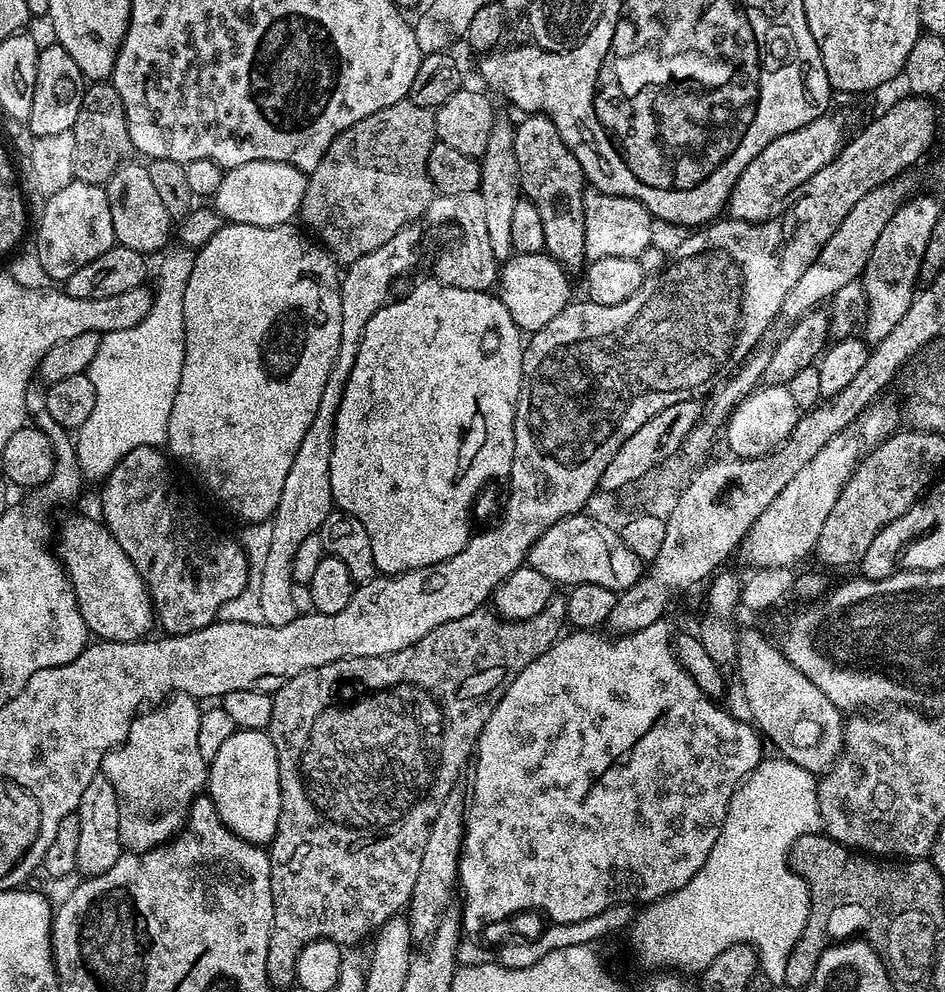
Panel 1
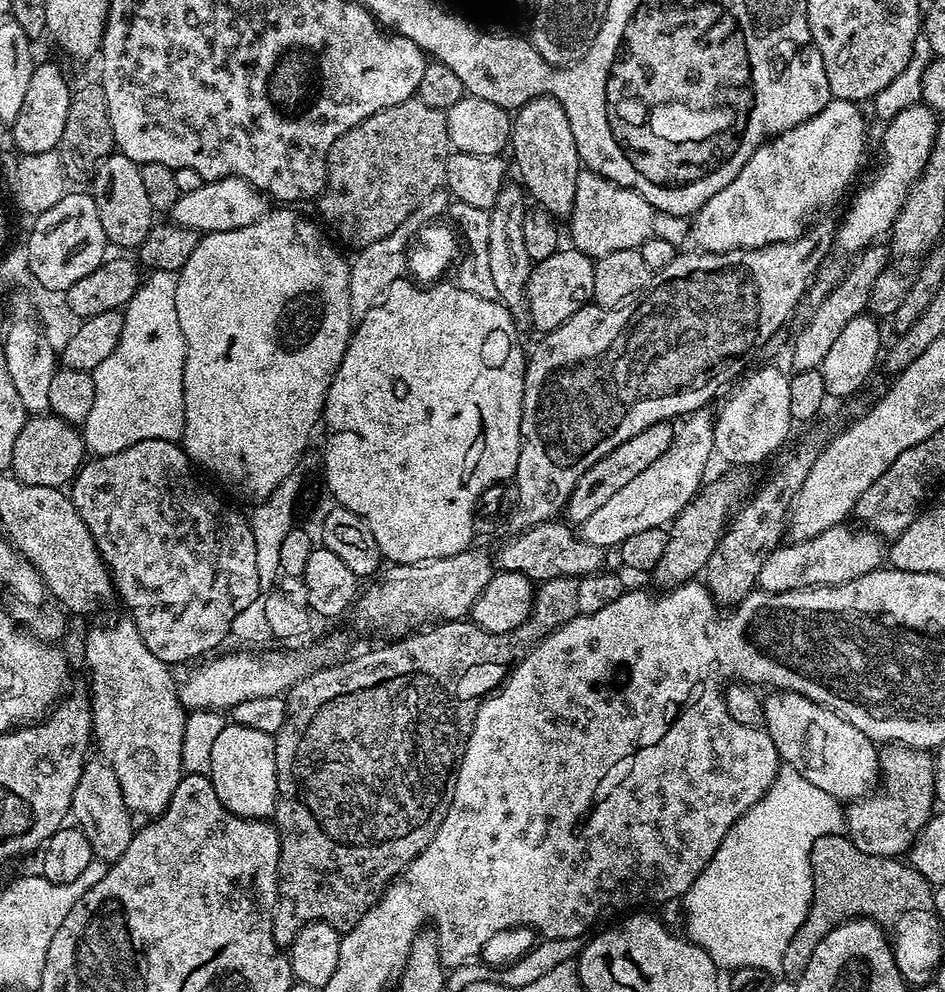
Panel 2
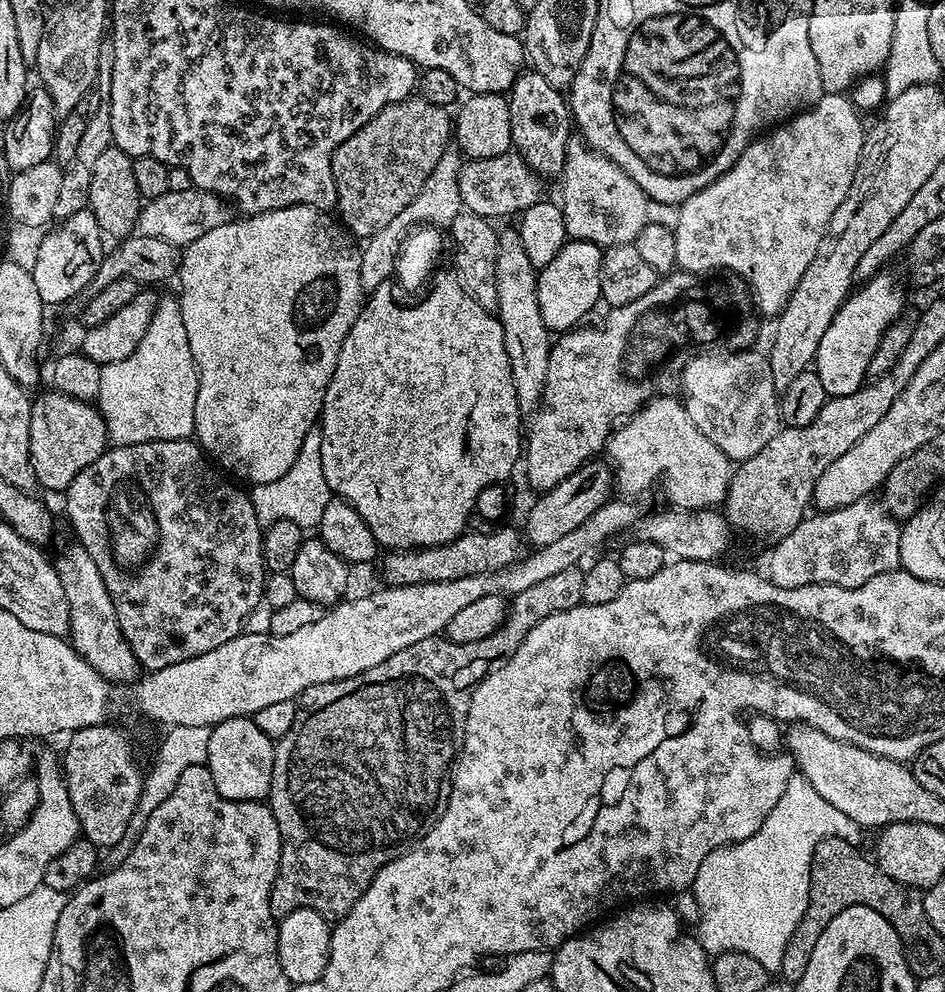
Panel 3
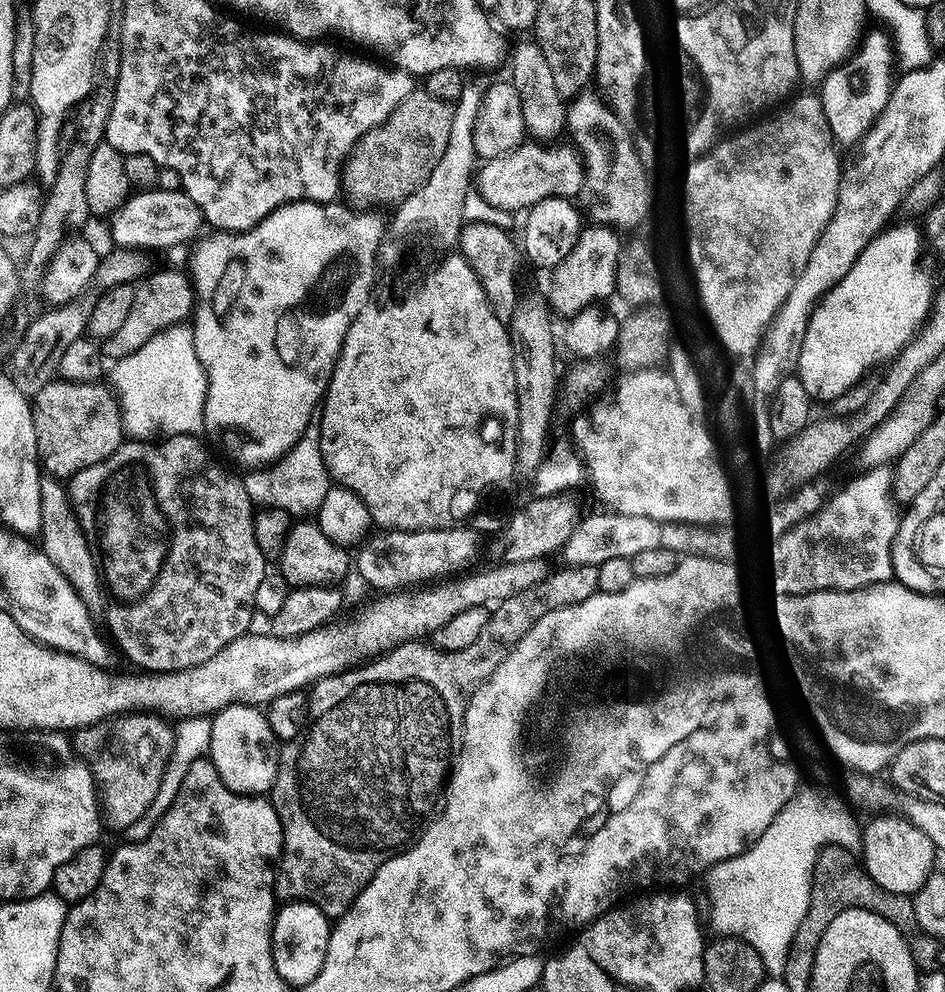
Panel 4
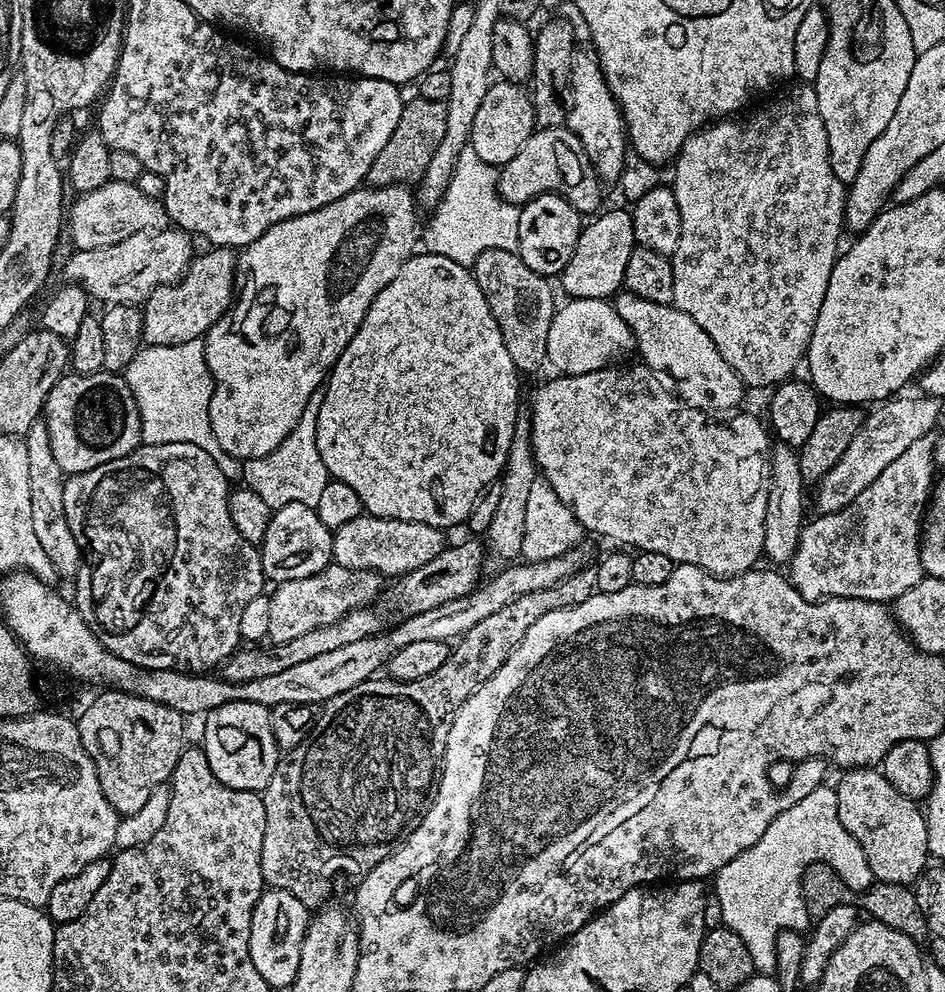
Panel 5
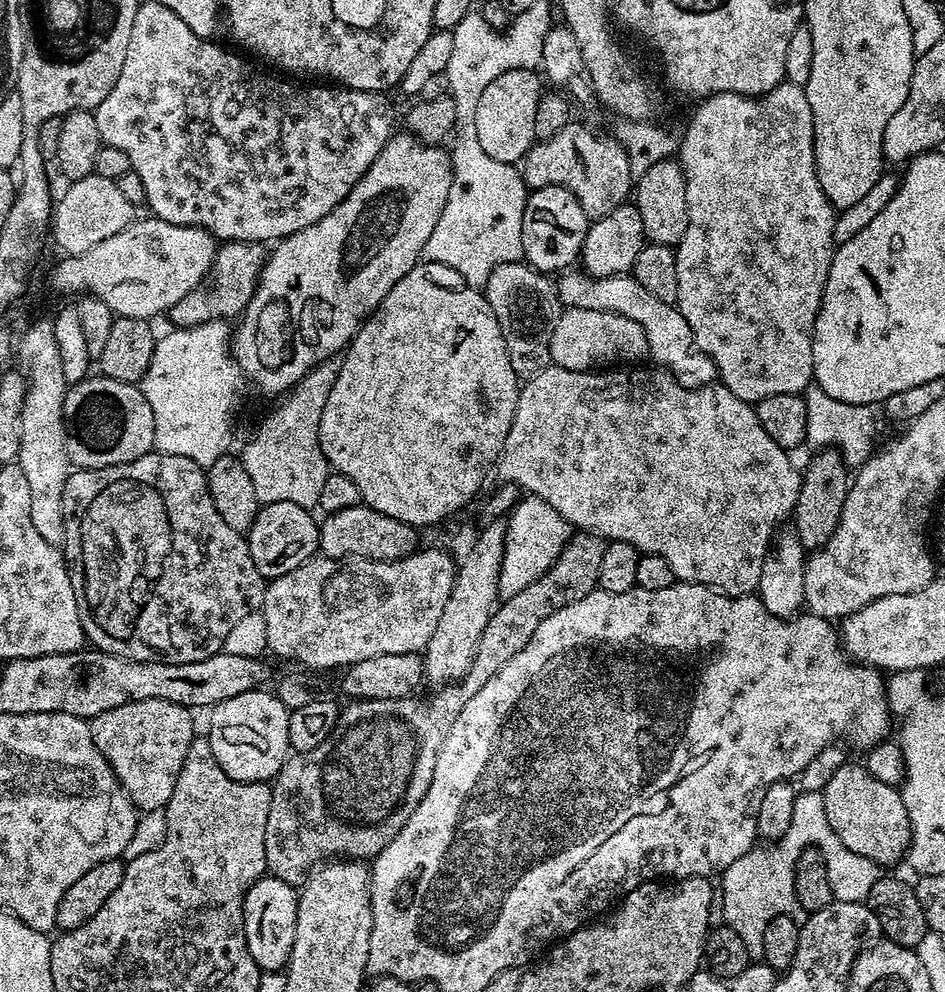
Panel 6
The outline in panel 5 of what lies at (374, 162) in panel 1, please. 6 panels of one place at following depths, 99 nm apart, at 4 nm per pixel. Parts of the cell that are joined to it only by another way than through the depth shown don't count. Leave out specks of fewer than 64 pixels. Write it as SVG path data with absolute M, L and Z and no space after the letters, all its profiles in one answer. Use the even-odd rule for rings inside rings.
M409 99L402 110L402 118L398 118L398 126L394 126L394 134L390 134L390 142L382 146L378 158L374 158L370 166L367 183L381 188L391 184L412 186L419 182L426 166L430 166L430 158L434 158L434 150L438 150L446 135L447 113L448 105L443 100Z

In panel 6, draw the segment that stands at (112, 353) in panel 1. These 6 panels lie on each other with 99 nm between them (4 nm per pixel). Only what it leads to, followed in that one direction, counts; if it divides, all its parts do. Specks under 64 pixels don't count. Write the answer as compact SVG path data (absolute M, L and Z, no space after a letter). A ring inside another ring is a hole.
M211 320L205 324L199 324L193 328L173 327L172 332L165 336L161 335L154 346L154 358L150 358L150 366L146 370L143 380L140 381L140 389L146 394L146 402L150 402L150 410L154 410L154 442L156 443L155 451L165 452L166 454L178 454L184 458L190 458L198 462L200 467L208 469L218 458L222 458L231 448L232 444L232 411L240 404L240 399L244 396L244 383L246 377L240 364L232 357L230 341L232 339L233 329L227 320Z

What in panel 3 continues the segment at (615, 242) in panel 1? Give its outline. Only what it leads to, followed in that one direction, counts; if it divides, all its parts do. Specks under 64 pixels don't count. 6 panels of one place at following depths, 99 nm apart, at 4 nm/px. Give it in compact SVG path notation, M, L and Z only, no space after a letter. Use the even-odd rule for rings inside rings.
M573 143L564 159L564 193L558 203L564 210L564 221L569 237L599 244L601 249L613 248L615 244L631 244L638 238L638 230L648 224L646 206L648 196L613 160L601 152Z

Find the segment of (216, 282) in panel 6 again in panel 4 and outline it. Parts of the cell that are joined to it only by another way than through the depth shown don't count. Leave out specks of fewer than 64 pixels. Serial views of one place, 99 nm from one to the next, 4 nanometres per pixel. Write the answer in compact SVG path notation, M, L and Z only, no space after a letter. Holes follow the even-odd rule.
M172 268L166 269L165 272L154 272L147 277L146 282L136 288L134 306L130 306L126 322L122 322L121 328L110 334L108 340L103 341L102 352L109 361L115 362L134 354L134 350L142 350L142 346L146 346L150 338L176 324L184 324L193 315L196 292L192 289L189 273L184 270L175 272Z

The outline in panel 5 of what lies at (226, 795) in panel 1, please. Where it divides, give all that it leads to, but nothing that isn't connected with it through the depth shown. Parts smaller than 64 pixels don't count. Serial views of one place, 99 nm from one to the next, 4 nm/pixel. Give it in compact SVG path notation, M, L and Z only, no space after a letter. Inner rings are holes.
M232 700L213 708L203 720L202 747L210 770L214 770L214 778L234 790L263 793L282 755L274 738L270 709L254 702Z

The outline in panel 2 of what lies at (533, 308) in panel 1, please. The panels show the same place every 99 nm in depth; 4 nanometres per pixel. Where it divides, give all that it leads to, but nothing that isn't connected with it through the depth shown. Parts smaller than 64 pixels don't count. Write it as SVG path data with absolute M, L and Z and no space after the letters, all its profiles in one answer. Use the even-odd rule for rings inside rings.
M568 246L550 254L550 258L535 261L528 280L524 284L524 303L526 316L537 328L537 333L553 332L566 318L570 318L578 309L584 307L592 299L594 290L593 257L576 251Z

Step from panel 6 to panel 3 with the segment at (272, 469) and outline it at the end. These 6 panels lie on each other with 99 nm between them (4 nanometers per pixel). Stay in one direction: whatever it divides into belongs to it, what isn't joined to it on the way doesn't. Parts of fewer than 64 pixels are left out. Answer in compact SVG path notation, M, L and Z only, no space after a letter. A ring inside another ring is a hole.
M314 427L306 434L306 442L302 442L302 450L298 450L298 458L294 458L294 466L282 474L275 482L251 485L250 495L254 514L262 526L285 520L294 522L305 530L319 529L322 513L334 499L334 493L326 482L326 473L322 470L322 434L319 427Z

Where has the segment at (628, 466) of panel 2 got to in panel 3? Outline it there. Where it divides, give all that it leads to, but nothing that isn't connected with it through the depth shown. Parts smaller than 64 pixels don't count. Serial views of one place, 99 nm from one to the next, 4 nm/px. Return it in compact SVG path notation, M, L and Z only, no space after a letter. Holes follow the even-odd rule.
M593 458L581 466L577 472L570 474L556 488L547 489L532 504L528 517L524 520L523 535L529 545L542 550L550 542L570 534L570 530L578 530L594 510L601 508L614 496L614 473L603 459Z

